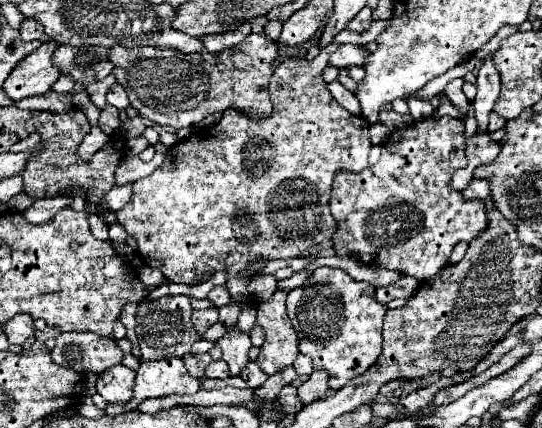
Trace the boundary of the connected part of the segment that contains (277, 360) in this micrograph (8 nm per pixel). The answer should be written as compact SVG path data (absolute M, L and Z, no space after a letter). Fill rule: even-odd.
M275 289L269 301L255 303L257 325L265 331L265 343L261 345L257 365L267 375L275 375L293 365L299 355L299 339L289 325L289 315L285 311L287 293L289 291L285 289Z

